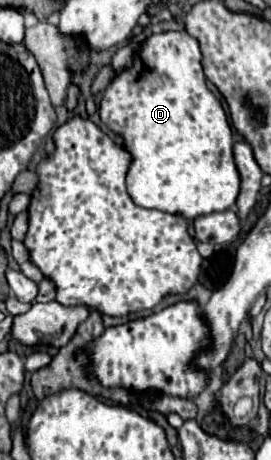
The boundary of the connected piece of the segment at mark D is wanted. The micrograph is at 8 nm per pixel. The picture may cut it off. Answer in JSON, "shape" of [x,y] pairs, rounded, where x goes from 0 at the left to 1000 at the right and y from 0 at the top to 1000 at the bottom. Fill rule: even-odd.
{"shape":[[[683,65],[557,74],[491,122],[491,139],[410,174],[365,222],[373,265],[454,300],[454,322],[483,335],[469,374],[469,417],[506,448],[572,452],[683,474],[727,474],[838,457],[882,422],[882,374],[860,352],[860,283],[830,239],[756,183],[742,152],[742,109]]]}

